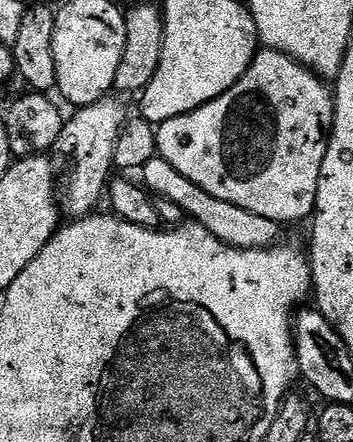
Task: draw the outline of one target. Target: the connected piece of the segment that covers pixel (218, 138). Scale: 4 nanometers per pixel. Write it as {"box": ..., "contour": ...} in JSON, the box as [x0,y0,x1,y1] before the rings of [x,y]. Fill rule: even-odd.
{"box":[156,49,335,224],"contour":[[[258,49],[253,63],[247,68],[247,72],[243,72],[239,81],[227,92],[223,92],[223,96],[219,96],[191,112],[180,114],[171,120],[162,122],[156,127],[157,153],[160,158],[167,160],[167,164],[171,164],[171,168],[175,168],[175,172],[179,172],[187,180],[191,180],[191,184],[199,184],[199,188],[203,188],[203,192],[211,192],[211,196],[215,196],[219,200],[227,200],[227,204],[235,204],[247,212],[255,212],[255,216],[263,216],[278,224],[301,222],[305,217],[306,221],[317,208],[317,189],[323,168],[323,156],[327,156],[329,131],[333,129],[333,99],[335,94],[330,87],[328,90],[325,86],[328,86],[326,79],[314,74],[308,66],[299,64],[291,56],[278,50]]]}

